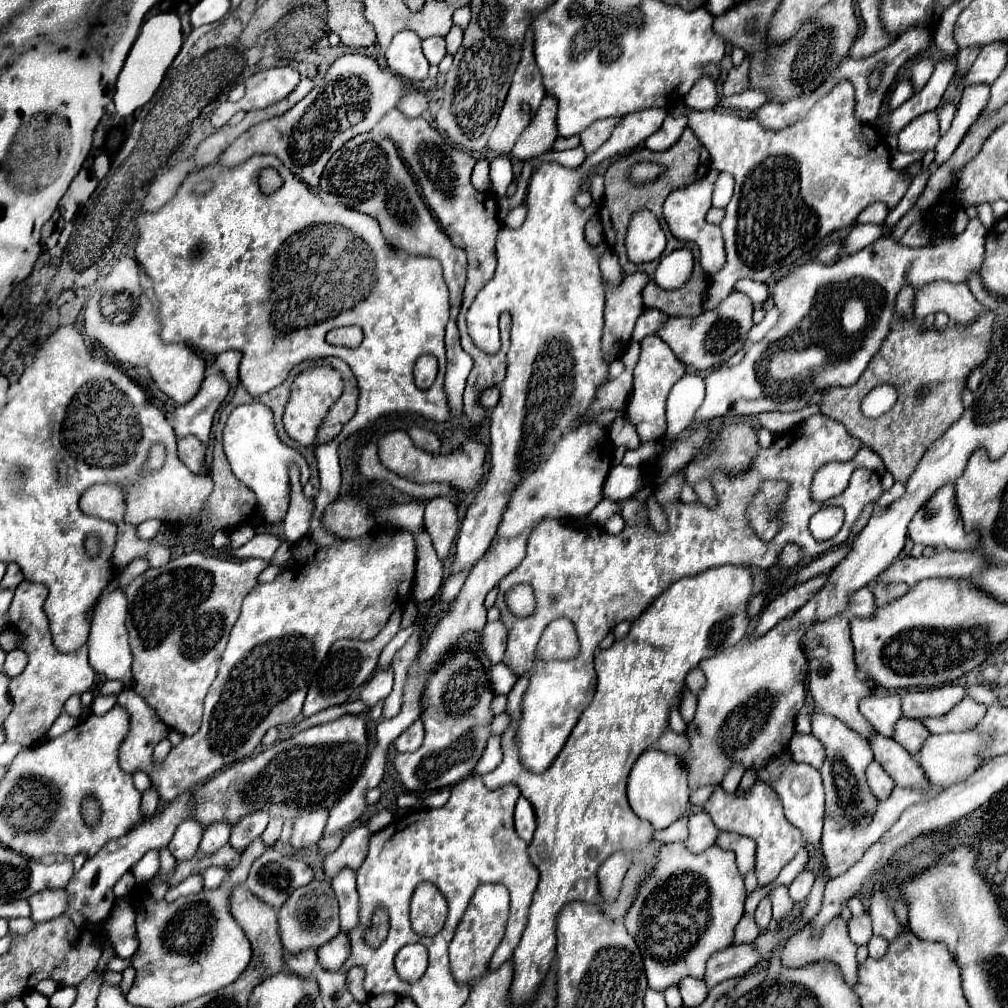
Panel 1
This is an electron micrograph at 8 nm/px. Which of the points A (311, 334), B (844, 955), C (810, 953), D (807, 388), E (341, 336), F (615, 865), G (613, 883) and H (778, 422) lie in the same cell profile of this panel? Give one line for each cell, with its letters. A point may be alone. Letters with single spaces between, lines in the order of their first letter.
A
B C
D
E
F G
H

